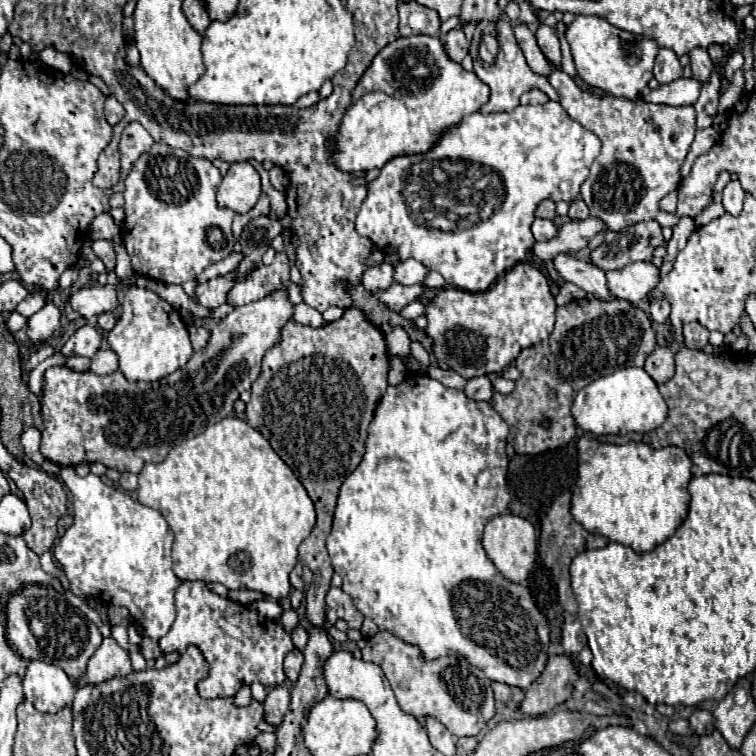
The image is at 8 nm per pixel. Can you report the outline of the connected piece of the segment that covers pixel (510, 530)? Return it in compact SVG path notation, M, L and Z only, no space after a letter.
M503 513L495 515L487 525L485 525L485 535L483 535L483 545L489 555L489 559L495 563L499 573L513 581L513 583L523 583L537 562L537 532L531 521L513 515L513 513Z

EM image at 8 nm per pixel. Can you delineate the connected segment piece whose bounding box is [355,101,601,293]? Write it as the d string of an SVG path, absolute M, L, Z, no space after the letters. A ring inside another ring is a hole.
M555 101L545 105L519 105L511 113L481 115L477 111L463 117L457 125L445 127L437 145L427 153L399 155L387 161L381 175L367 185L367 197L357 213L355 229L359 235L369 237L383 253L397 253L401 261L413 257L429 271L441 273L449 285L469 293L481 293L517 261L525 259L527 251L535 245L531 223L543 199L573 201L579 197L579 187L587 179L589 167L599 151L599 139L575 123ZM475 165L479 167L477 179L481 179L481 193L459 193L463 187L471 191ZM455 213L461 217L461 223L451 223Z

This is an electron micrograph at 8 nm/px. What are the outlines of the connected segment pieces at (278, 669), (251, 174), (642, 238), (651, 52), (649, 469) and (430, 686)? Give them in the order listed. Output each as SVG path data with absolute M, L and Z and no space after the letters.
M185 581L175 593L177 617L169 633L159 641L163 653L183 655L189 645L199 647L209 663L209 675L199 681L197 691L203 699L233 697L241 685L261 683L267 689L285 683L283 659L295 649L291 633L279 621L261 617L255 609L223 599L213 593L205 581Z
M231 163L227 175L219 185L217 203L219 207L231 209L235 213L247 213L255 207L259 195L261 195L261 181L253 165Z
M655 221L631 225L619 233L609 231L603 245L599 245L591 259L599 269L619 269L633 261L653 261L653 251L665 247L661 227Z
M577 15L575 21L567 25L565 39L571 47L577 75L591 87L603 89L613 97L633 99L653 79L653 63L659 51L655 39L643 39L623 31L597 15Z
M583 435L579 439L579 477L573 487L571 513L587 531L599 533L609 541L623 543L633 551L651 551L653 547L667 541L677 527L683 523L689 511L691 495L687 485L691 481L691 459L681 447L653 449L641 441L629 441L625 445L599 443Z
M377 633L375 637L371 637L367 641L367 645L363 647L363 659L371 661L375 665L379 665L385 673L385 677L391 683L391 689L397 697L399 707L413 717L433 717L439 723L443 723L455 737L473 737L477 735L485 723L495 715L495 701L493 701L493 689L491 689L491 681L483 675L483 671L479 671L477 667L473 667L467 659L463 657L439 657L435 661L423 661L419 655L419 649L415 645L407 645L401 639L395 639L395 635L391 633Z

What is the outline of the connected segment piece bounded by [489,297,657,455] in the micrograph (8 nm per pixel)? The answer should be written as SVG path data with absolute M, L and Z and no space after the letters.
M579 299L557 307L555 329L549 335L549 357L537 359L535 347L521 351L515 359L521 371L521 377L515 381L515 391L509 395L495 391L489 401L509 425L509 445L523 455L537 455L567 445L577 431L571 403L579 389L613 371L643 367L655 343L649 315L623 299Z

